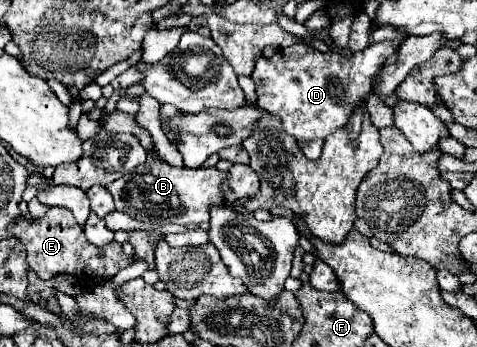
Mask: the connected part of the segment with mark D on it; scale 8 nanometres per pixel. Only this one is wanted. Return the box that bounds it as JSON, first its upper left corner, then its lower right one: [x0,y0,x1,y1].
[251,40,399,160]

